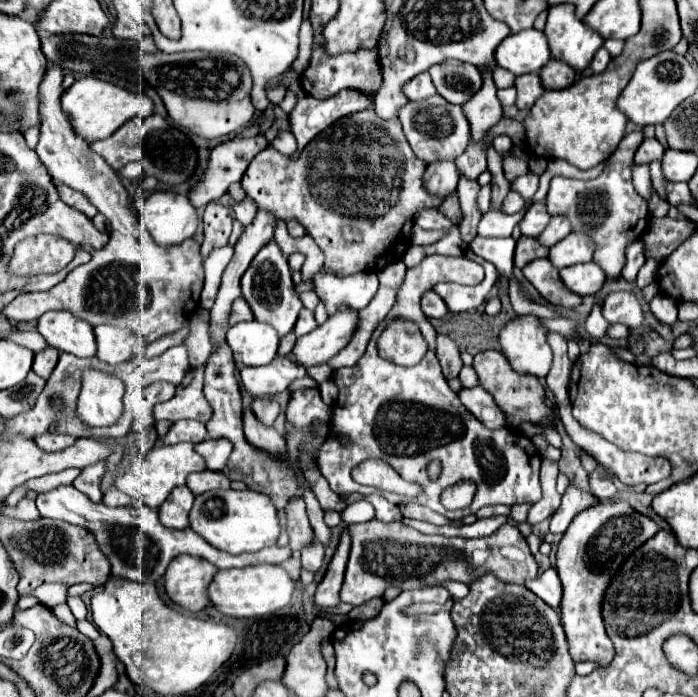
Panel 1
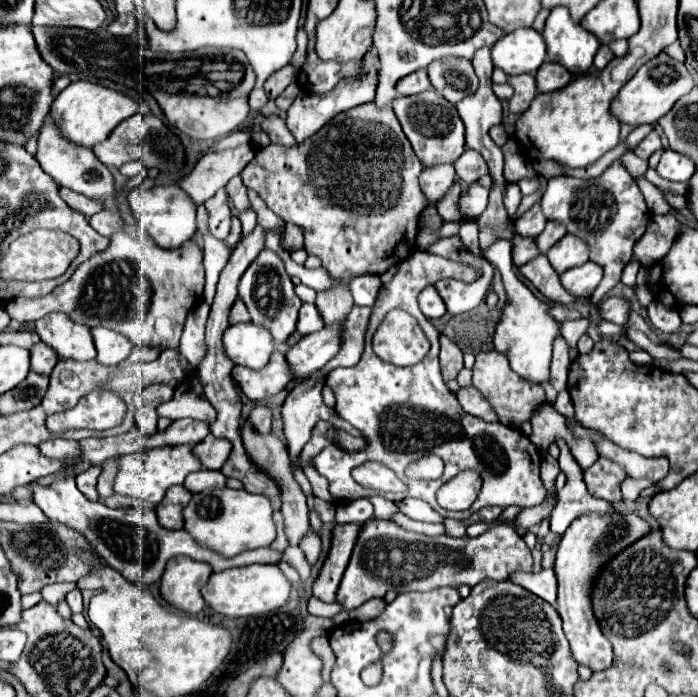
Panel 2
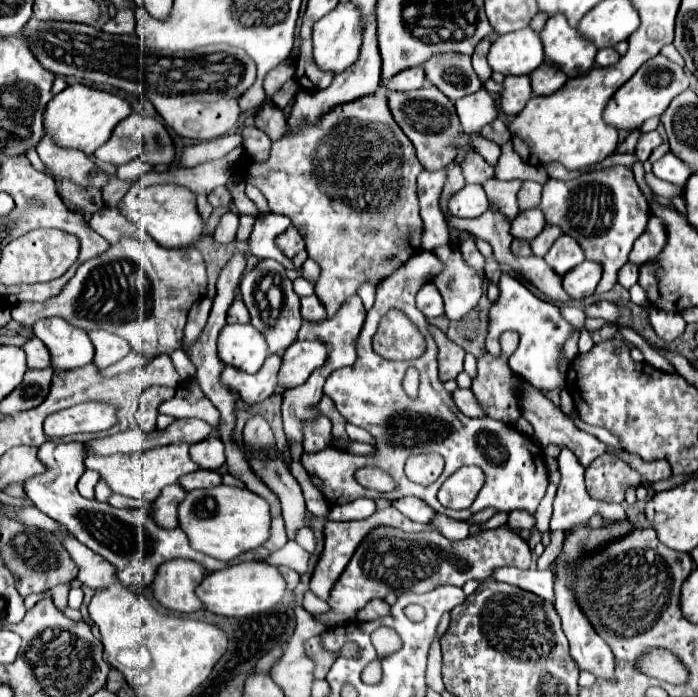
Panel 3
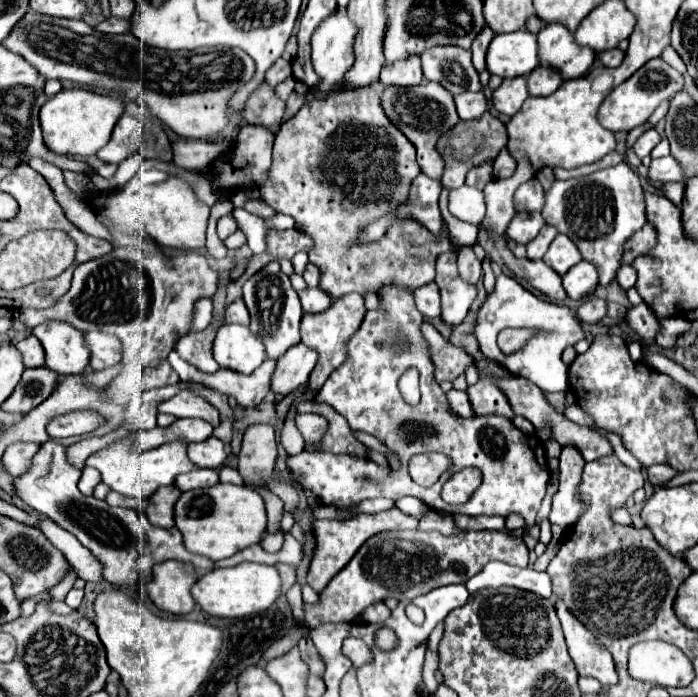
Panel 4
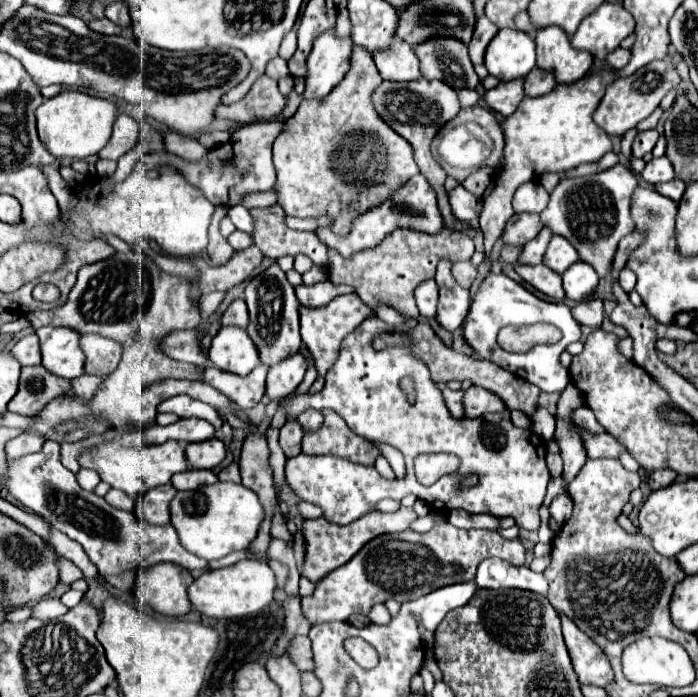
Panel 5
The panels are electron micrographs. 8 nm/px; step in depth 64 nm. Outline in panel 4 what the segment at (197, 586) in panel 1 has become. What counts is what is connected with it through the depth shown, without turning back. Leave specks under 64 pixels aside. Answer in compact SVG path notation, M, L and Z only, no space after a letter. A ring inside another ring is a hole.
M168 560L152 568L152 580L146 584L150 600L156 608L170 614L188 614L194 610L196 602L192 600L190 588L196 582L196 572L190 564L180 564Z

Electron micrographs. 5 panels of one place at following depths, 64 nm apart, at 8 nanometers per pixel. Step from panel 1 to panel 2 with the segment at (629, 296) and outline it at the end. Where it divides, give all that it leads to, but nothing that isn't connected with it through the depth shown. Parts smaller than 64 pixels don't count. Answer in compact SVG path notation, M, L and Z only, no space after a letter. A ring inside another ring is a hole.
M606 298L600 302L598 306L598 316L602 320L608 320L608 322L614 322L614 324L626 324L628 320L628 314L630 314L630 304L624 300L624 298Z

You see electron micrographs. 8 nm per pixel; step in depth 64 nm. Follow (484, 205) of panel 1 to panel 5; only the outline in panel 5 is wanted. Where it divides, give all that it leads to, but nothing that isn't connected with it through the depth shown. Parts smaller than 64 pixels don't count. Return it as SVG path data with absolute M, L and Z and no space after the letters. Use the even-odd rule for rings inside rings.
M458 186L458 188L450 190L450 206L452 206L454 214L458 216L458 220L474 220L480 216L482 198L474 196L464 186Z

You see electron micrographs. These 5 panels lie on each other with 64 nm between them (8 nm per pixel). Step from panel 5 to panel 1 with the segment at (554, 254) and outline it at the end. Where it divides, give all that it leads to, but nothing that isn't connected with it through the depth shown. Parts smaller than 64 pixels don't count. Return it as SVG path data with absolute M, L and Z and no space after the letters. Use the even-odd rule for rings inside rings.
M570 232L564 240L560 240L556 246L550 248L548 260L558 268L566 268L580 262L590 262L594 254L594 242L590 236L580 232Z

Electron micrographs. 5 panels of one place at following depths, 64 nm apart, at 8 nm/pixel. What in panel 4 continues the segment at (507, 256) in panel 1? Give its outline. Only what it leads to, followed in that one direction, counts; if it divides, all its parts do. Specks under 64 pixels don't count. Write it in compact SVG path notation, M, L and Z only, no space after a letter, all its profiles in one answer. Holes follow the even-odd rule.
M501 274L496 278L494 290L486 294L482 306L478 308L474 336L482 354L488 360L496 360L498 364L502 364L510 374L534 382L543 392L566 392L568 366L562 361L562 352L566 346L576 344L584 334L568 306L540 300L532 292L522 288L514 278ZM504 328L540 328L540 336L534 336L522 350L514 354L502 354L496 346L496 336Z

